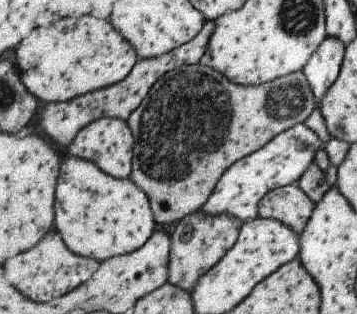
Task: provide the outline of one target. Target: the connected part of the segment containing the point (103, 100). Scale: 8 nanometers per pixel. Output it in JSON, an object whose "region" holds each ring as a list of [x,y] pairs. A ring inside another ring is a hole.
{"region":[[[206,20],[203,29],[183,45],[168,51],[160,56],[152,58],[138,58],[134,68],[129,75],[119,83],[86,93],[85,95],[74,97],[64,102],[48,102],[43,109],[41,117],[41,127],[45,133],[61,146],[69,146],[75,139],[77,133],[86,125],[89,125],[97,118],[110,117],[127,120],[141,102],[147,97],[147,92],[155,85],[155,82],[165,75],[165,73],[178,69],[181,66],[199,64],[203,57],[211,34],[216,28],[215,20]]]}

